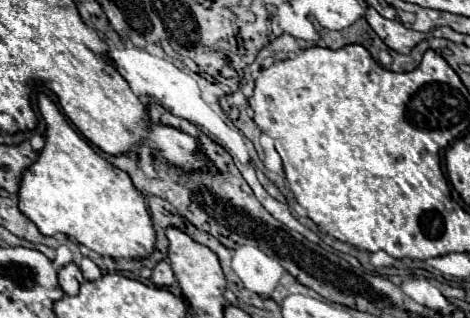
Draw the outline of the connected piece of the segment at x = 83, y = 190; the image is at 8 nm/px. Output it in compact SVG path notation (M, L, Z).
M44 93L38 97L40 113L46 121L46 145L34 165L24 171L20 181L20 209L22 213L38 227L42 235L64 233L72 237L76 243L86 245L98 255L108 255L112 259L146 259L156 249L156 233L152 227L152 219L148 215L148 207L144 203L142 193L134 189L130 177L110 165L104 157L100 157L68 123L68 119L60 113L60 109L52 103L52 99Z

